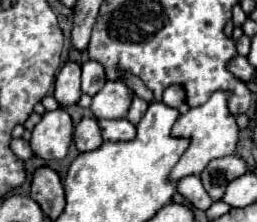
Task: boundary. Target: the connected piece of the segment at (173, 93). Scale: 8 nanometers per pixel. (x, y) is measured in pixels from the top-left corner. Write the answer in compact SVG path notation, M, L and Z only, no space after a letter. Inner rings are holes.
M173 84L165 90L163 94L163 102L167 106L173 106L173 108L179 108L183 102L185 102L185 88L179 86L179 84Z

